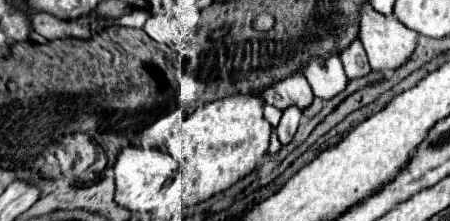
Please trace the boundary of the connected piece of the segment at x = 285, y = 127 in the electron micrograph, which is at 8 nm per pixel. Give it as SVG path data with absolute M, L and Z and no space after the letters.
M289 106L283 116L281 116L281 122L277 126L277 136L281 140L281 144L287 144L291 142L297 126L299 126L299 120L301 120L301 110L299 106Z

